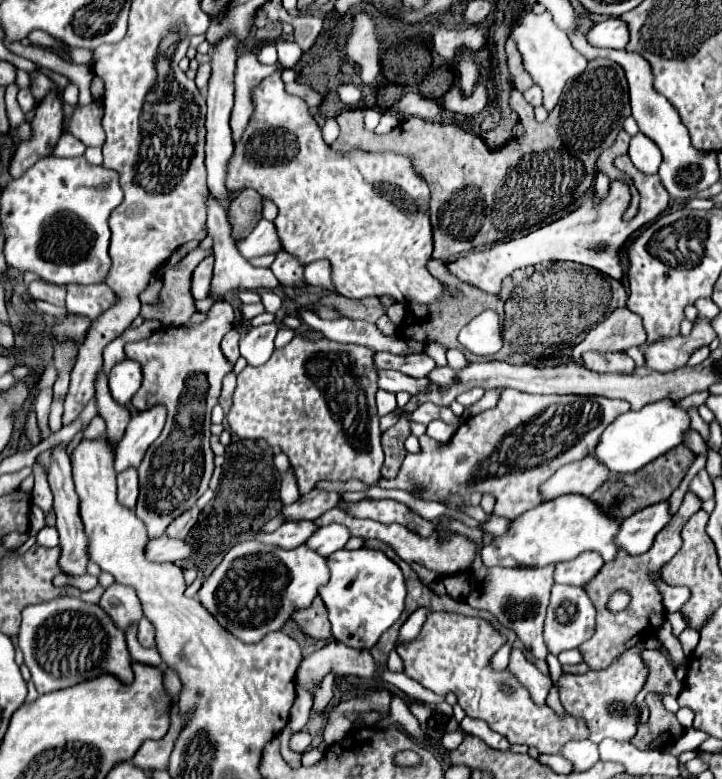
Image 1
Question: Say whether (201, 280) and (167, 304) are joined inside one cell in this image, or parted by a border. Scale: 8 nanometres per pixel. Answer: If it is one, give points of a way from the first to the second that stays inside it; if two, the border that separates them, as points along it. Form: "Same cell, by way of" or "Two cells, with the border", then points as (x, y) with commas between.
Two cells, with the border (196, 301), (193, 298), (193, 293), (191, 292), (192, 275), (195, 271), (195, 268), (207, 256), (210, 256), (212, 253)

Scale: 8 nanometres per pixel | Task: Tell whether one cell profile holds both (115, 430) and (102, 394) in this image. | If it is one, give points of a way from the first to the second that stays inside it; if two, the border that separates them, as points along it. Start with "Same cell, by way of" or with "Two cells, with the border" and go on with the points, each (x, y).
Same cell, by way of (107, 412)

